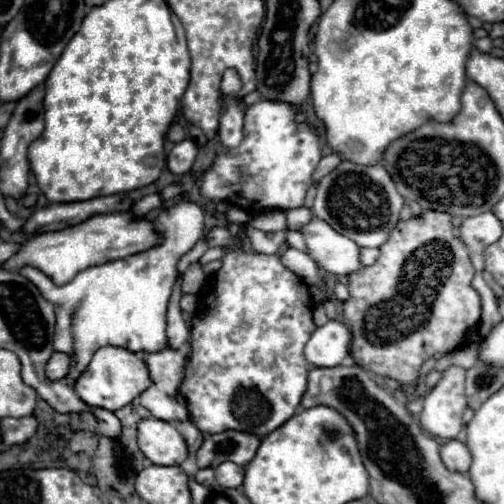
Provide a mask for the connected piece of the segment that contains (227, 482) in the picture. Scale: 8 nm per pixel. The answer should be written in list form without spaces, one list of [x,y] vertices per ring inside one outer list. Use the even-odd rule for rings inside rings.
[[[225,461],[215,469],[215,477],[221,487],[241,487],[243,475],[245,475],[245,469],[231,461]]]

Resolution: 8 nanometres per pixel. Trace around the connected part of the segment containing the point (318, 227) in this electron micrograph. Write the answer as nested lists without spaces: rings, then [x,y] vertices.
[[[311,219],[301,233],[307,241],[311,259],[321,269],[335,275],[351,275],[363,267],[359,259],[359,245],[345,235],[331,231],[331,227],[327,227],[321,219]]]

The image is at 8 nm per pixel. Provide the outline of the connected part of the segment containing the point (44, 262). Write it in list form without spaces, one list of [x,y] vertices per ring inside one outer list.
[[[105,213],[105,215],[93,215],[83,223],[65,227],[61,231],[35,233],[33,237],[25,239],[17,249],[17,253],[11,255],[1,267],[9,271],[21,267],[35,267],[43,271],[55,285],[65,285],[79,271],[87,267],[147,251],[157,243],[159,243],[159,235],[153,231],[153,223],[145,219],[137,221],[133,219],[131,213]]]

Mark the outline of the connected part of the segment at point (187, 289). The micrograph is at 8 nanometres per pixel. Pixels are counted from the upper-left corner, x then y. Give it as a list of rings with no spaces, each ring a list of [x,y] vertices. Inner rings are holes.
[[[195,261],[183,273],[183,285],[181,285],[181,289],[183,289],[183,293],[199,293],[203,281],[205,281],[203,267],[201,267],[199,261]]]

